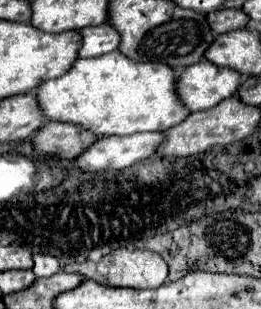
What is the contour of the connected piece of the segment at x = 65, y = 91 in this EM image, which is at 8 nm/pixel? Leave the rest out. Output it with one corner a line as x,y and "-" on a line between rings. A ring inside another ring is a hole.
118,50
98,58
78,58
60,78
36,86
38,106
46,120
68,122
96,136
128,136
136,132
166,130
188,116
174,92
176,72
162,64
126,60

